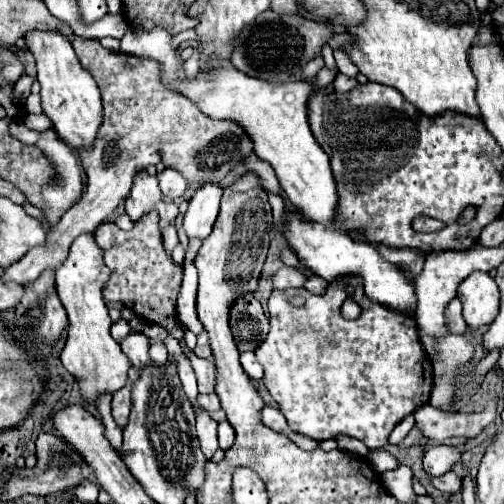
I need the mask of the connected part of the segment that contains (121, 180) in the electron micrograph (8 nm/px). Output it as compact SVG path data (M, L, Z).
M75 37L73 49L75 49L81 65L97 81L101 97L103 97L103 125L97 133L93 151L79 153L81 165L87 173L87 187L85 187L81 199L61 217L57 227L49 229L47 243L43 247L31 249L23 259L19 259L9 269L5 269L5 273L1 277L1 281L5 281L5 283L15 281L15 283L25 285L25 283L35 281L45 269L57 269L65 261L73 239L83 233L93 233L97 229L97 225L101 225L105 219L109 219L111 213L117 209L117 205L129 197L137 171L143 171L149 165L159 165L163 161L165 167L179 171L189 183L199 183L199 185L201 183L223 183L223 179L229 177L229 173L231 173L231 177L233 177L233 173L241 175L245 171L245 157L253 153L253 141L249 141L249 135L245 133L243 127L239 127L235 121L209 119L191 99L169 89L161 81L161 65L157 61L109 51L97 39L85 41L81 37Z

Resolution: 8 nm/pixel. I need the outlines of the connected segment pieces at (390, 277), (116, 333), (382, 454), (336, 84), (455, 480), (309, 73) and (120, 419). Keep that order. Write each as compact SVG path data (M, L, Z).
M293 215L287 219L285 237L287 237L289 245L293 247L293 251L297 253L297 257L301 261L305 261L305 265L309 269L313 269L319 277L323 277L325 281L331 283L339 277L361 277L365 295L369 299L389 307L391 311L415 315L417 297L415 297L413 287L403 279L403 275L397 271L397 267L393 263L385 261L377 253L377 249L371 243L367 243L367 241L355 243L353 239L349 239L347 235L341 235L339 231L333 231L333 229L323 227L319 223L305 221L299 215Z
M125 319L113 323L113 327L111 327L111 335L113 335L113 339L115 339L117 343L121 343L129 333L131 333L131 329L129 329L129 325L127 325Z
M373 449L373 451L369 451L369 455L365 457L373 467L377 467L377 471L379 473L385 473L385 471L389 471L389 469L397 469L399 467L399 461L391 455L391 453L387 453L385 449Z
M339 73L339 75L335 77L335 81L333 81L333 89L335 89L335 93L347 93L347 91L353 89L355 85L357 85L357 81L345 77L343 73Z
M449 471L449 473L441 475L441 477L431 477L431 481L443 493L457 493L457 491L461 491L461 479L459 479L459 475L455 471Z
M315 57L311 59L305 67L303 67L303 73L301 73L301 79L303 81L309 81L313 75L317 75L317 71L323 67L323 57Z
M129 377L125 387L121 387L119 391L113 393L113 403L111 403L111 411L113 411L113 419L115 423L123 429L125 423L129 421L129 413L131 413L131 389L133 389L133 379Z

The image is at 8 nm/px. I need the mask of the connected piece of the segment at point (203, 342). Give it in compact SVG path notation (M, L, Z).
M205 329L197 335L197 347L193 349L193 353L195 353L197 357L211 359L211 347L209 347L209 341L207 341L207 331L205 331Z

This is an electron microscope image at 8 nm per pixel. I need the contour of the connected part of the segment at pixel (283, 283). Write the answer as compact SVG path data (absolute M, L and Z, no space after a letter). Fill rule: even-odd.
M283 267L275 273L273 277L273 287L275 289L285 289L285 287L303 287L307 281L307 275L301 273L297 267Z

